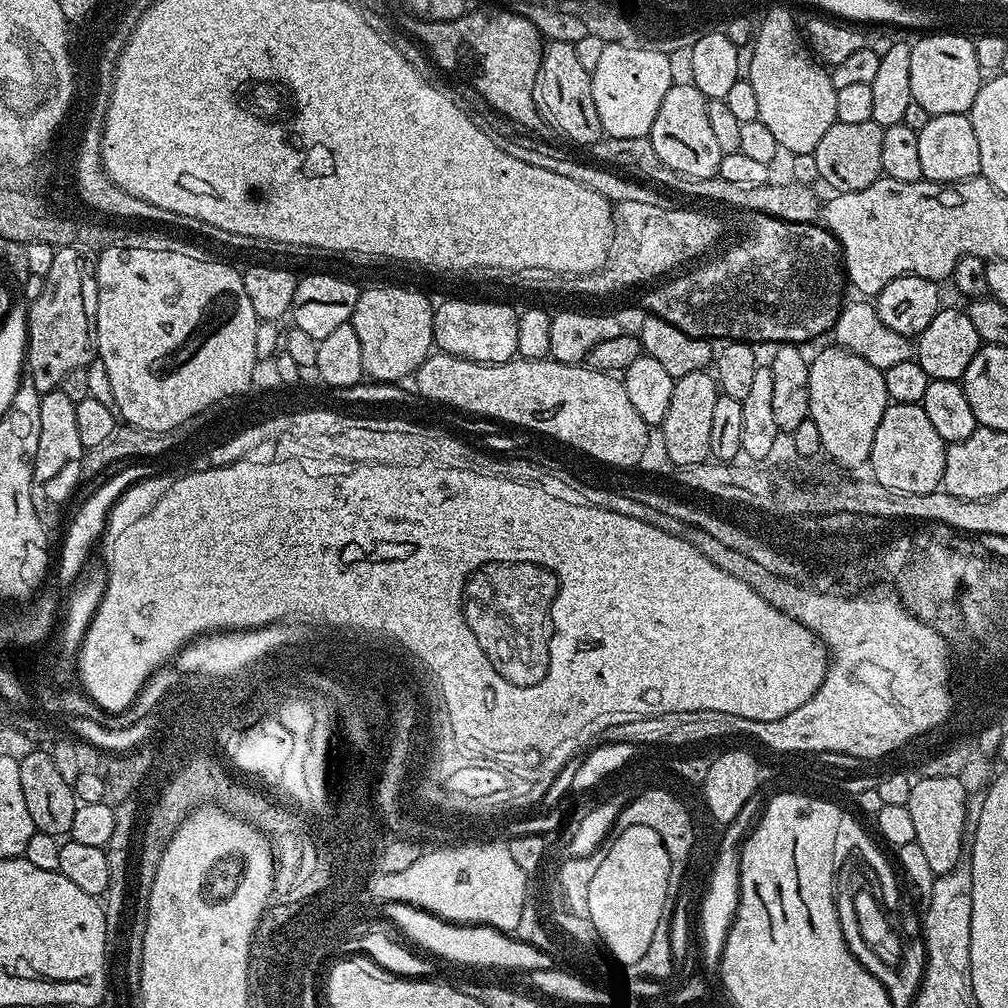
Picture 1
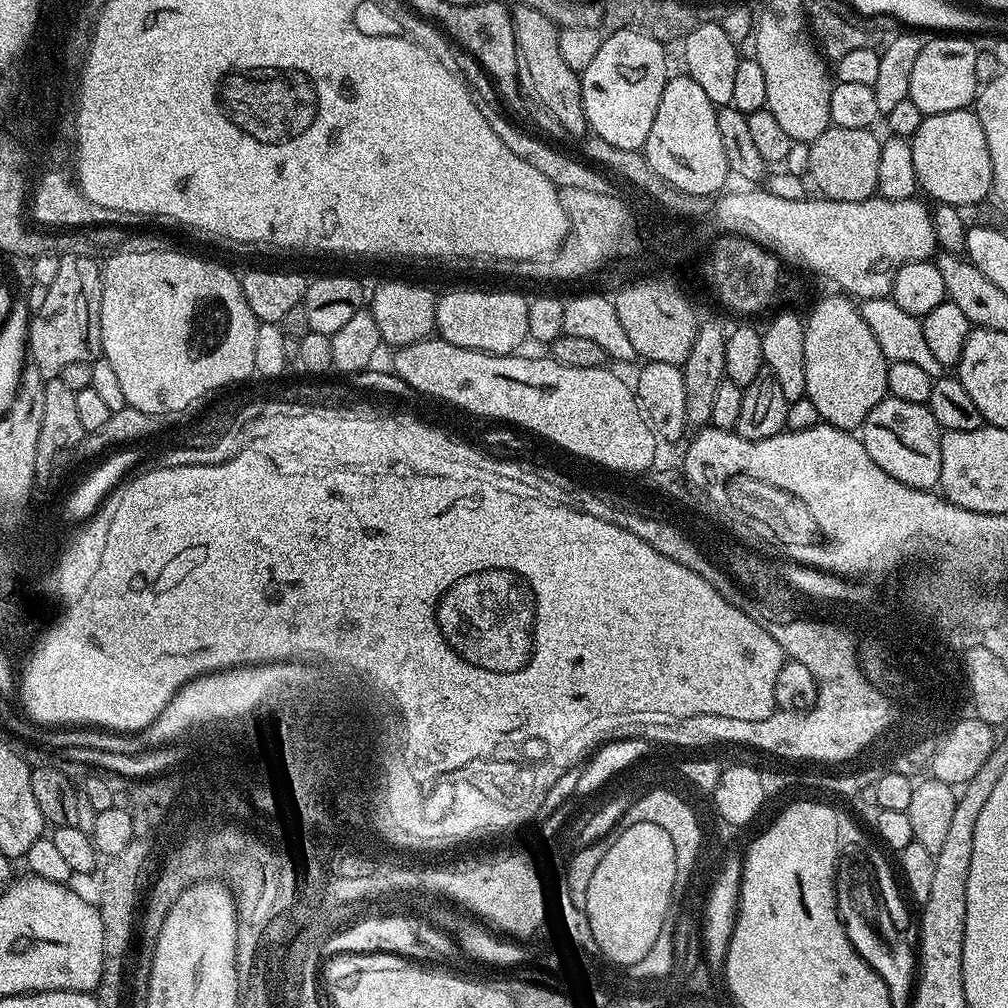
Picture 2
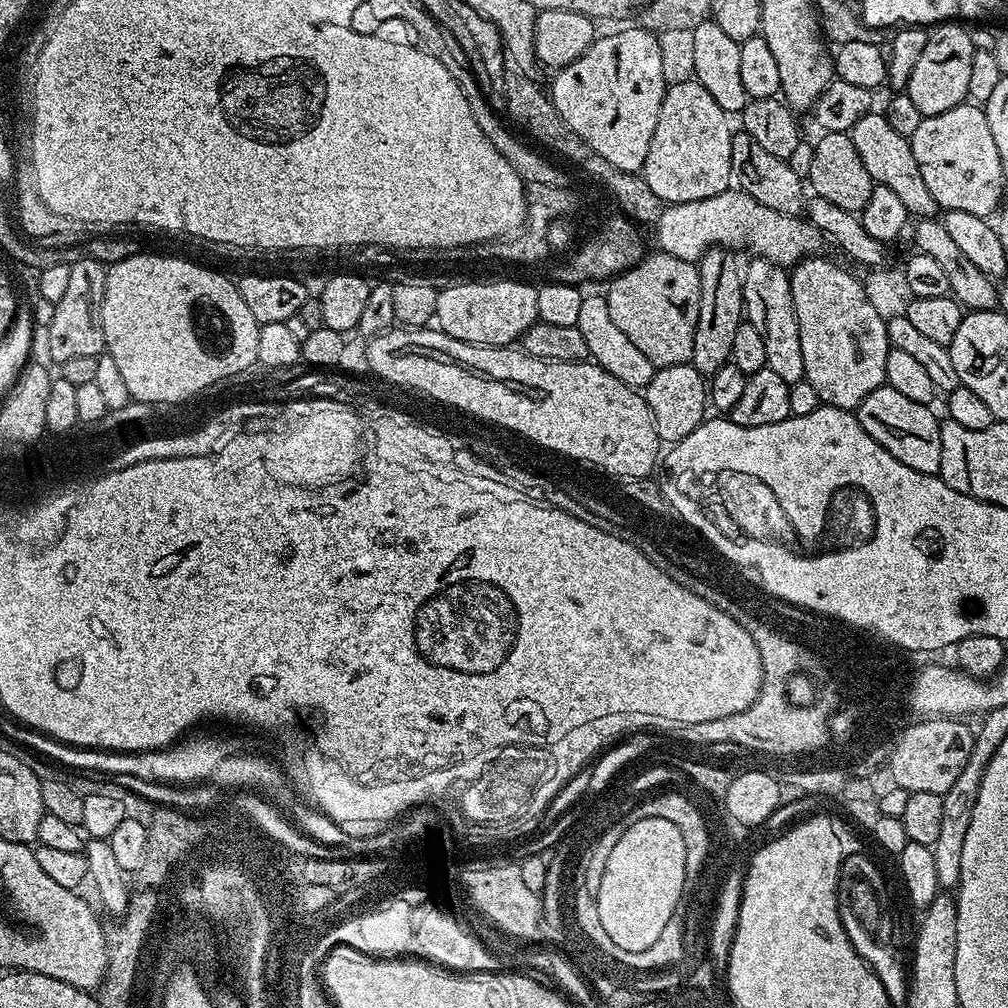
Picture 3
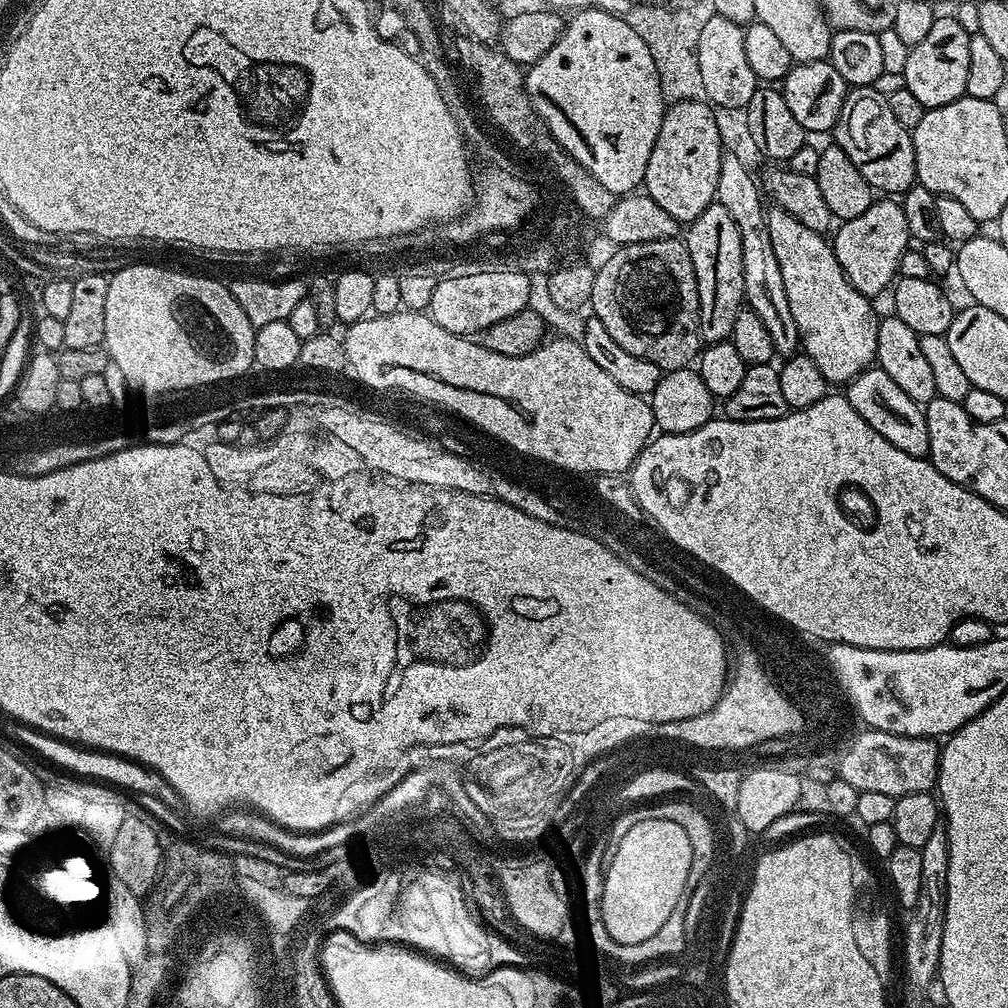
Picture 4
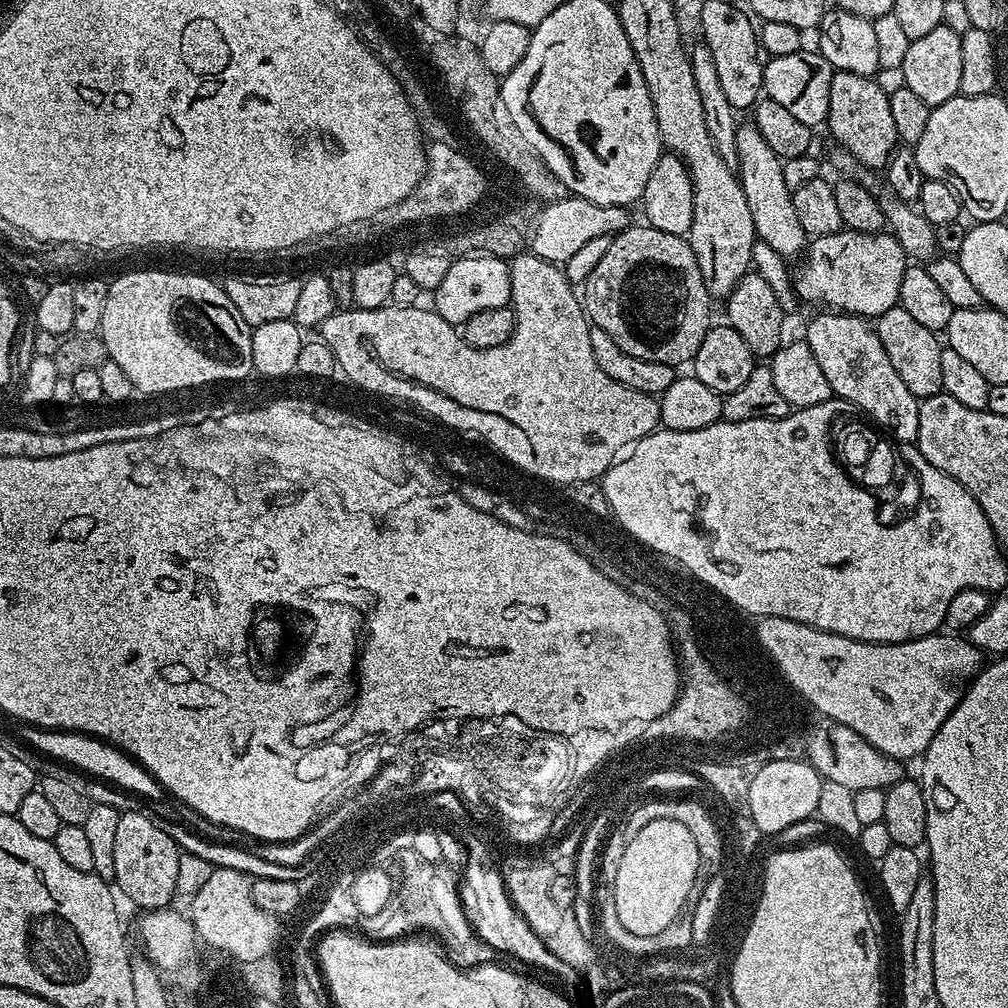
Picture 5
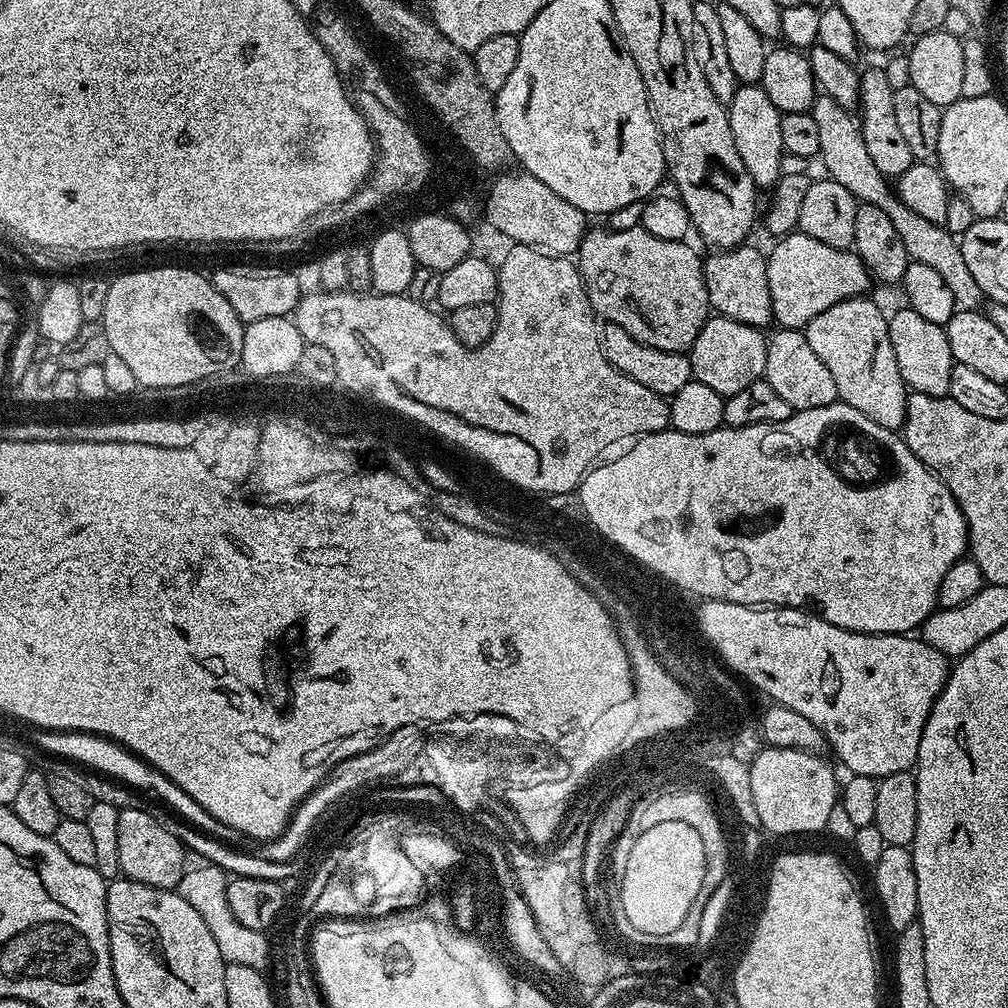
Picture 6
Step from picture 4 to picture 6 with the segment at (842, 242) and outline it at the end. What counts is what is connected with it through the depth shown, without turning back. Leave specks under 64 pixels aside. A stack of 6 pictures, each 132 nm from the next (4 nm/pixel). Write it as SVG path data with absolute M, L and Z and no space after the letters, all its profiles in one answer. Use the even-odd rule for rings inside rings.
M793 230L788 235L781 235L767 253L768 281L770 282L770 302L772 303L772 319L782 328L803 329L822 310L830 310L843 300L852 300L855 296L867 293L870 271L855 251L826 246L826 242L818 242L818 238L810 238L806 233Z

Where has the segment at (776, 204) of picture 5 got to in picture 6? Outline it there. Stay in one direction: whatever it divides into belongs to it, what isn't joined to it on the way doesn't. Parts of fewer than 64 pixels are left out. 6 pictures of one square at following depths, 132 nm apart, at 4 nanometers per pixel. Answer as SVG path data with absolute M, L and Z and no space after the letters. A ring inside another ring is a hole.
M741 84L728 108L728 121L734 134L734 146L738 146L738 154L746 170L750 170L757 189L775 189L786 153L782 146L782 113L770 102L766 90L759 84Z

